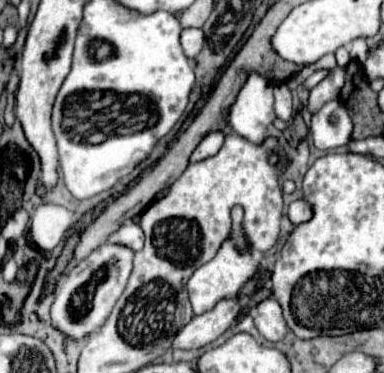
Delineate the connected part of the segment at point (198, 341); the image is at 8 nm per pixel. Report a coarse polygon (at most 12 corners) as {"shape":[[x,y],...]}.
{"shape":[[238,296],[194,316],[174,348],[202,348],[240,314]]}

